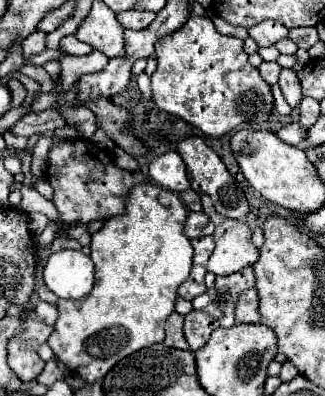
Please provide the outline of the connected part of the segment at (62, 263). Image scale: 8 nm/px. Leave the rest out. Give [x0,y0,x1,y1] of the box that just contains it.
[43,251,95,299]

